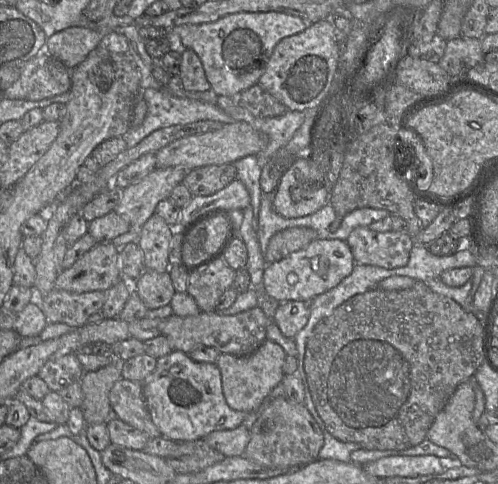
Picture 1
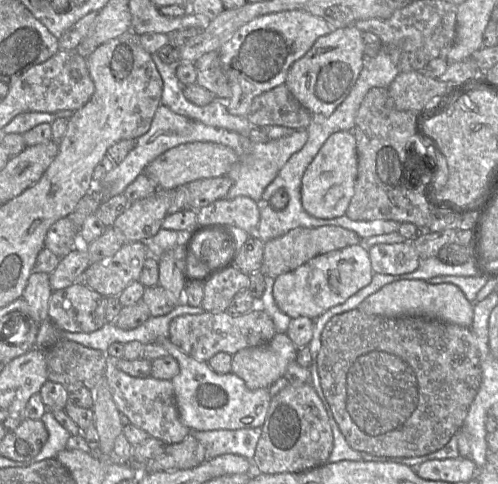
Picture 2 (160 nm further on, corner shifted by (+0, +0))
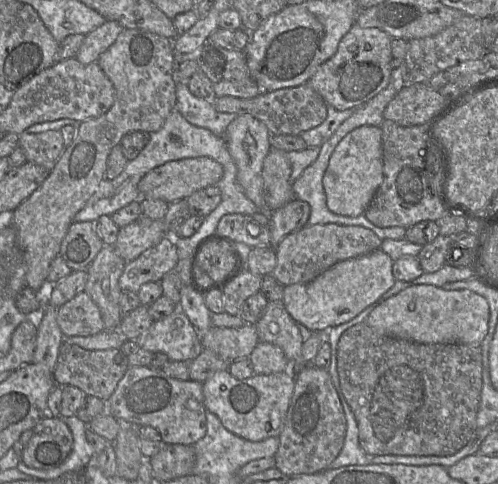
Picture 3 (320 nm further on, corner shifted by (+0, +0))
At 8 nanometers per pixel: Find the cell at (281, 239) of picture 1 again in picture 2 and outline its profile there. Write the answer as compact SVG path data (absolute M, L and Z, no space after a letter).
M339 226L295 228L290 230L285 235L265 243L263 265L261 271L266 276L276 278L282 274L297 269L316 256L361 243L363 243L363 240L355 232Z

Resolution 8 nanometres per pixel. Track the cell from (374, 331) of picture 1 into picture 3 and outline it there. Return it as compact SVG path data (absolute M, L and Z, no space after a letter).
M365 322L342 333L337 344L336 369L342 394L357 423L360 447L371 456L451 456L476 431L482 389L480 345L419 344L381 335Z

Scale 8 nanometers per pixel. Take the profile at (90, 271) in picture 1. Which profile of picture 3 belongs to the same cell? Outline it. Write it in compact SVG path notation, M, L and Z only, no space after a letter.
M165 237L159 244L125 264L119 287L122 292L137 293L143 284L159 283L164 275L173 272L179 260L176 246Z

